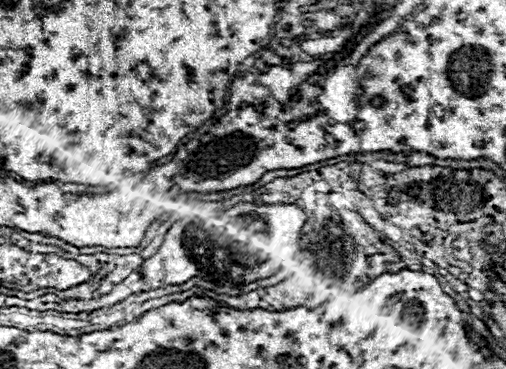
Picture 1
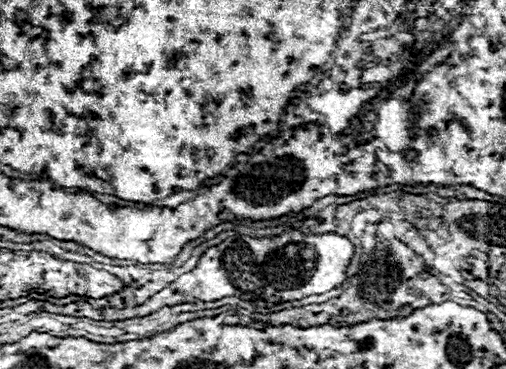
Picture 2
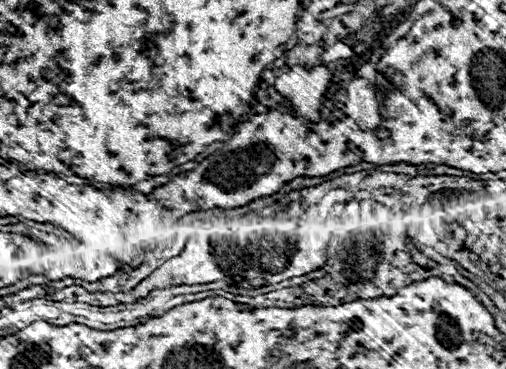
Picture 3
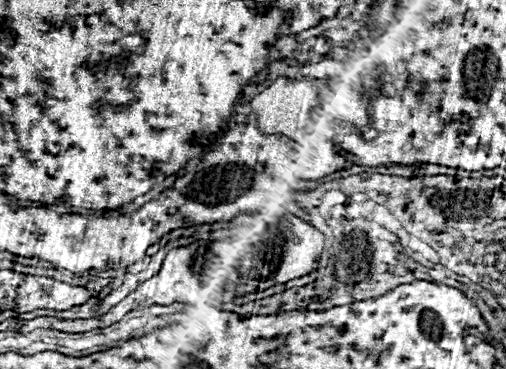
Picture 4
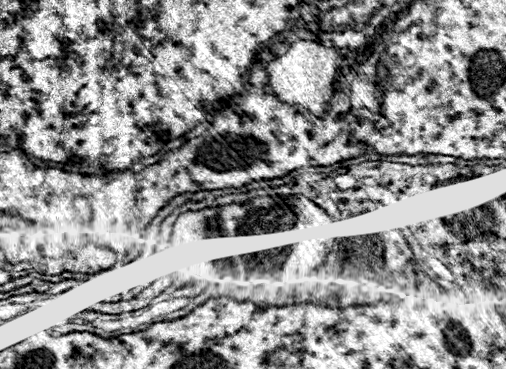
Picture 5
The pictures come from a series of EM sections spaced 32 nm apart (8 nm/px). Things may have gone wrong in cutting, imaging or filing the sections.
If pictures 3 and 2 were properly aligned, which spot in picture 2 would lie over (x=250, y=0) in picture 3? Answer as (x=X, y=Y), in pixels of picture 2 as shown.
(x=285, y=17)

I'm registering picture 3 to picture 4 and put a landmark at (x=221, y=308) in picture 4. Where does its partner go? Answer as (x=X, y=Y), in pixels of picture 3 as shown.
(x=235, y=299)

